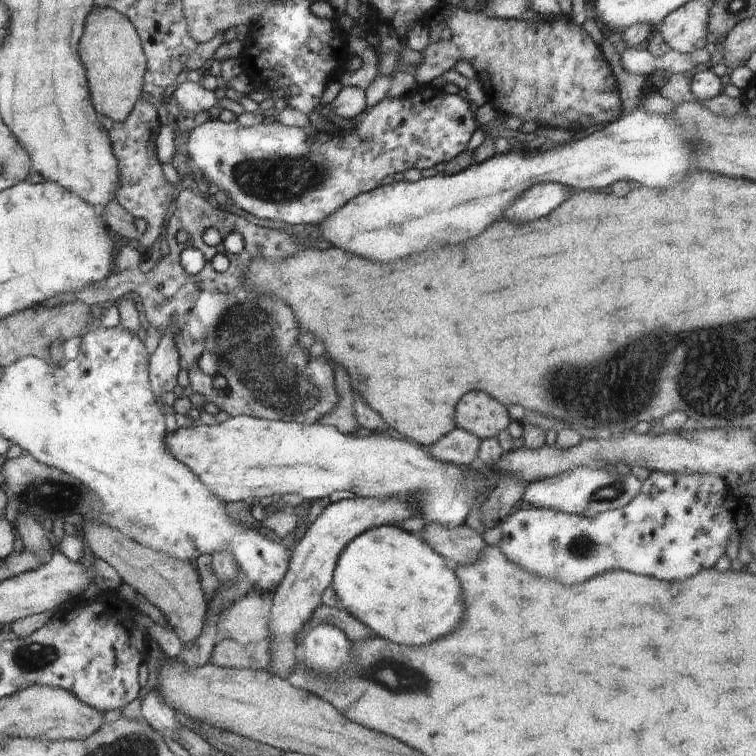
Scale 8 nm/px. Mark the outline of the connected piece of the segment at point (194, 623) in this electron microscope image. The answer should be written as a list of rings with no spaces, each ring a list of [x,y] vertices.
[[[85,522],[83,528],[82,537],[88,542],[93,555],[106,561],[116,570],[123,583],[130,585],[136,593],[160,610],[182,646],[194,642],[202,634],[208,622],[209,603],[204,598],[196,565],[162,552],[154,552],[152,548],[126,538],[120,530],[104,524]]]

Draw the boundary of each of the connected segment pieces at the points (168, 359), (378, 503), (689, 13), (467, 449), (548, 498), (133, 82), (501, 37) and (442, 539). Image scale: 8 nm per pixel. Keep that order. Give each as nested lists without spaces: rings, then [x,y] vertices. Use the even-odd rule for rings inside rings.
[[[170,328],[162,334],[158,348],[150,356],[150,382],[152,382],[156,396],[174,391],[180,368],[179,354],[174,343],[174,332]]]
[[[356,497],[352,500],[332,502],[308,526],[306,534],[293,548],[294,555],[290,558],[289,572],[285,580],[275,588],[272,594],[270,612],[270,636],[272,636],[272,656],[270,666],[272,670],[284,670],[287,675],[296,668],[298,655],[296,653],[297,640],[306,622],[310,621],[314,610],[321,605],[324,590],[331,587],[335,567],[344,548],[360,534],[369,529],[396,525],[417,515],[414,507],[395,498],[378,500],[372,497]]]
[[[687,3],[677,11],[670,12],[656,32],[674,51],[690,54],[694,50],[704,49],[710,6],[712,4]]]
[[[458,428],[453,430],[444,439],[436,444],[426,446],[426,452],[434,456],[438,462],[444,464],[458,464],[458,466],[470,466],[478,454],[481,441],[478,436]]]
[[[576,466],[557,476],[528,483],[524,490],[522,505],[550,508],[570,515],[582,514],[588,510],[588,514],[594,516],[596,513],[624,508],[636,497],[641,488],[642,480],[633,474],[613,474],[590,466]]]
[[[93,7],[85,21],[82,36],[82,60],[89,80],[89,91],[93,108],[100,116],[115,122],[124,122],[133,111],[142,92],[142,78],[146,74],[144,44],[140,44],[140,34],[127,16],[111,7]]]
[[[450,4],[447,10],[445,22],[452,31],[452,38],[431,41],[424,48],[424,60],[416,66],[415,81],[418,85],[430,83],[435,74],[443,74],[454,68],[456,62],[465,61],[474,68],[487,103],[492,104],[497,115],[502,114],[505,118],[514,116],[524,118],[525,122],[536,120],[538,124],[544,124],[538,127],[569,129],[574,128],[574,124],[586,127],[593,123],[608,125],[623,115],[624,102],[610,70],[611,65],[584,28],[568,22],[571,19],[569,14],[538,15],[535,20],[502,20],[454,4]]]
[[[434,522],[426,523],[426,528],[419,536],[428,541],[430,548],[434,548],[455,568],[464,564],[474,564],[482,556],[487,545],[482,534],[465,524],[456,528],[446,528],[440,524],[436,526]]]

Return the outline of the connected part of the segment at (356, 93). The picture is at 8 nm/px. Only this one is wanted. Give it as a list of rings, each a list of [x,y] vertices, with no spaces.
[[[343,87],[330,104],[319,107],[325,118],[340,115],[346,120],[356,120],[365,111],[365,92],[356,87]]]

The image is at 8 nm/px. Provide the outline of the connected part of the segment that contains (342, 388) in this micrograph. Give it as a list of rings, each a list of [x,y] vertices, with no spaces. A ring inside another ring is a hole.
[[[340,366],[334,368],[334,377],[337,382],[338,404],[332,412],[318,420],[321,424],[334,426],[334,429],[342,433],[353,435],[359,431],[353,410],[353,389],[348,372],[344,372]]]

